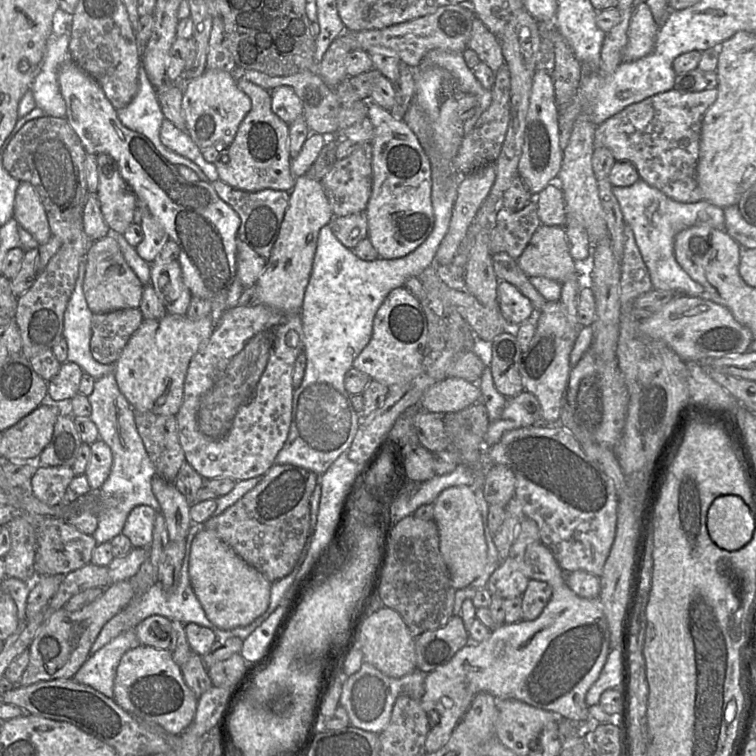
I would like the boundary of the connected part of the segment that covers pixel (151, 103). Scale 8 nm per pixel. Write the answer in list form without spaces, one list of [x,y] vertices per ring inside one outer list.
[[[143,64],[139,68],[139,87],[135,97],[126,107],[117,110],[117,114],[125,127],[146,136],[168,161],[178,156],[160,140],[160,128],[165,117]]]

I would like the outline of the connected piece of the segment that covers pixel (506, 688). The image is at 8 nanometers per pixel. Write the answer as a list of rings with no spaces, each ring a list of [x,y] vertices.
[[[541,541],[530,544],[524,554],[525,574],[529,579],[544,581],[552,587],[552,596],[542,613],[534,620],[520,620],[514,623],[502,623],[491,630],[489,636],[482,642],[471,642],[460,649],[446,664],[437,667],[429,672],[425,678],[424,694],[420,699],[422,709],[425,711],[429,721],[429,731],[425,740],[425,748],[427,753],[433,753],[439,750],[449,739],[453,730],[460,722],[465,712],[470,707],[474,697],[480,692],[486,692],[494,696],[496,699],[516,699],[525,702],[533,707],[540,708],[552,712],[558,717],[568,718],[574,721],[587,721],[590,718],[588,706],[585,702],[587,691],[598,679],[610,651],[610,634],[608,624],[603,611],[600,598],[587,599],[576,595],[566,582],[566,573],[561,569],[550,549]]]

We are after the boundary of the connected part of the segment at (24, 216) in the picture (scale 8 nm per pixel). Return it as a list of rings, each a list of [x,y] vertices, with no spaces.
[[[20,182],[16,191],[13,217],[42,245],[52,233],[45,208],[35,187],[29,182]]]

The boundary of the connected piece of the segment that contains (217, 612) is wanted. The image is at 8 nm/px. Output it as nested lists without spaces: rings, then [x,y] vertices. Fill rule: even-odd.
[[[202,529],[193,538],[188,572],[207,618],[219,629],[247,626],[268,608],[271,582],[209,530]]]

